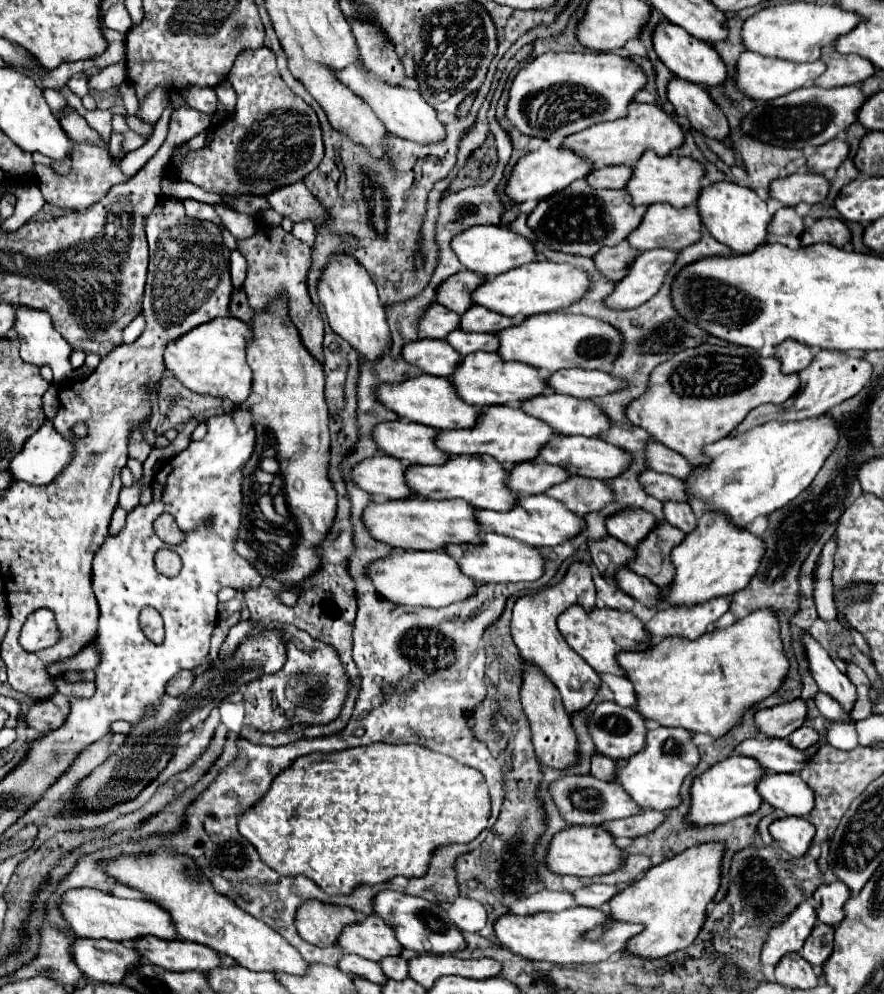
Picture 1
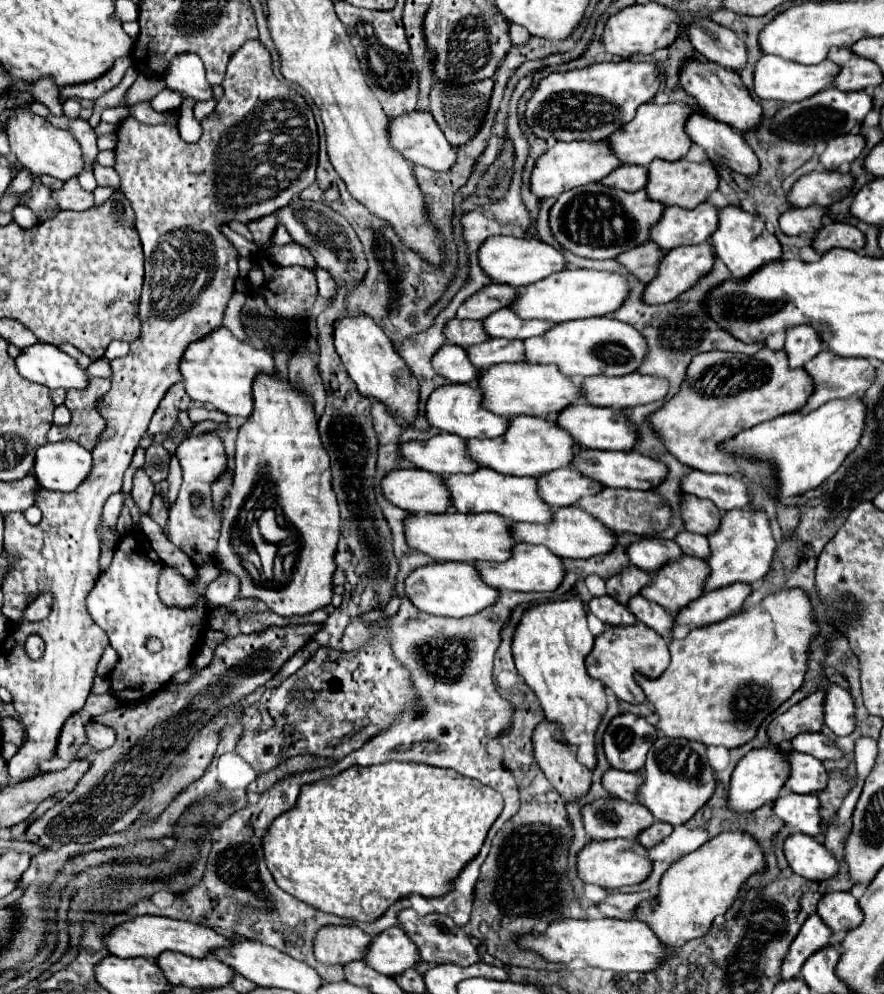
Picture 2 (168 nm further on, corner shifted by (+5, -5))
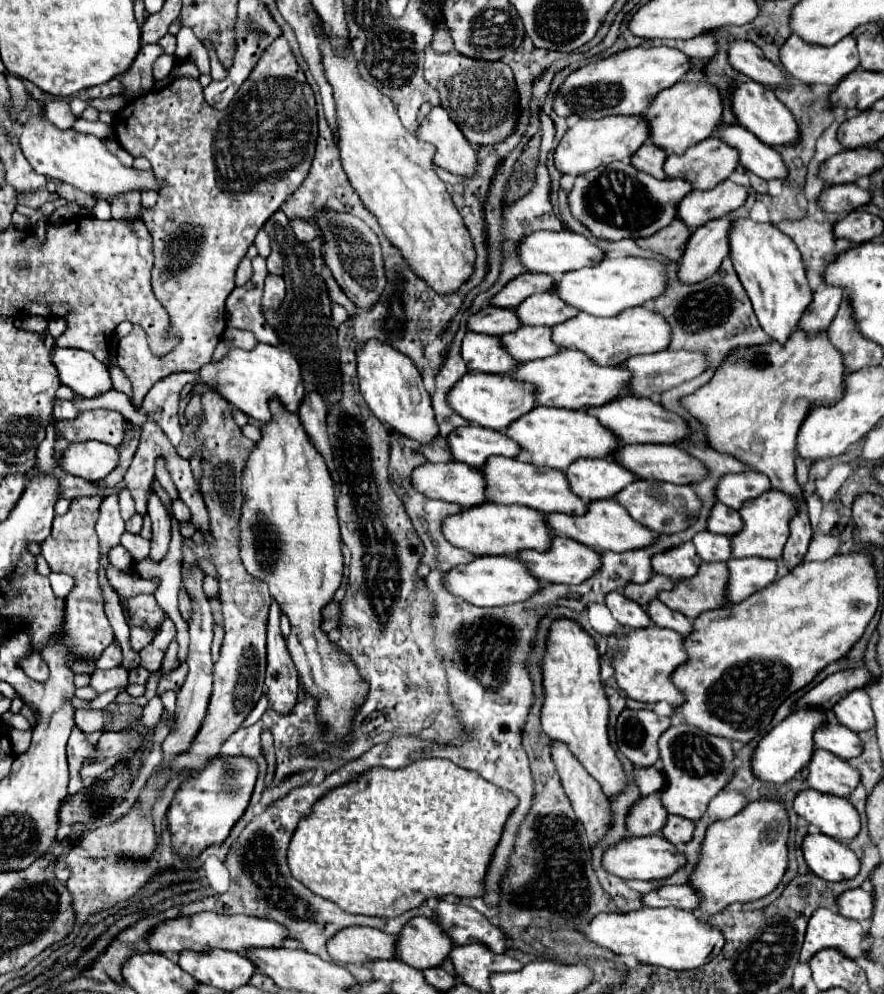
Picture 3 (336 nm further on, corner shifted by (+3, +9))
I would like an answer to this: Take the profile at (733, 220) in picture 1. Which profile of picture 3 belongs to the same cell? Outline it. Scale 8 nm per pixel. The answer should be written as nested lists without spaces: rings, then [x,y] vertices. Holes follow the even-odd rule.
[[[735,216],[729,230],[729,248],[729,258],[739,274],[743,288],[747,290],[753,302],[753,310],[759,318],[761,328],[773,340],[783,344],[789,334],[797,328],[801,314],[813,300],[797,246],[789,236],[781,234],[781,230],[777,230],[769,222],[761,224]]]

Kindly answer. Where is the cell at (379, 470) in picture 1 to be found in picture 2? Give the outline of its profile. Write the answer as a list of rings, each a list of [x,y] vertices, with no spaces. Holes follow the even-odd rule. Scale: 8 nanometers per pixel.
[[[395,470],[381,480],[381,490],[395,506],[413,514],[443,514],[453,506],[443,476],[427,470]]]

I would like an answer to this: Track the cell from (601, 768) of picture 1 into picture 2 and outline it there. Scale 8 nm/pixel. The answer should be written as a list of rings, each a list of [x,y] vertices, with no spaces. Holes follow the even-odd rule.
[[[607,770],[603,776],[603,788],[625,802],[637,802],[637,788],[643,784],[641,774],[631,774],[623,770]]]

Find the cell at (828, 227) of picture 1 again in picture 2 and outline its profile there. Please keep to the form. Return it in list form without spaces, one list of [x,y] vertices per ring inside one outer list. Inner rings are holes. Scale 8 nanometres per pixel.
[[[831,222],[819,230],[817,238],[813,240],[813,248],[819,254],[829,252],[833,248],[847,248],[847,250],[861,252],[865,248],[865,234],[851,224]]]

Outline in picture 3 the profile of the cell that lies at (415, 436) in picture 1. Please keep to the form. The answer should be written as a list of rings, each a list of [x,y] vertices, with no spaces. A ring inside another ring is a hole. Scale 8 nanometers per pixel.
[[[461,426],[453,430],[447,436],[447,446],[453,460],[465,462],[473,468],[483,466],[493,454],[509,458],[517,458],[521,454],[521,448],[513,440],[505,438],[503,432],[479,426]]]

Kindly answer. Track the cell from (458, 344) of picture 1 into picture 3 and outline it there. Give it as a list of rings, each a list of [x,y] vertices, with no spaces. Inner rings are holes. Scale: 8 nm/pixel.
[[[521,326],[513,334],[499,336],[499,340],[505,352],[509,352],[517,362],[547,358],[559,352],[559,348],[551,340],[549,326]]]

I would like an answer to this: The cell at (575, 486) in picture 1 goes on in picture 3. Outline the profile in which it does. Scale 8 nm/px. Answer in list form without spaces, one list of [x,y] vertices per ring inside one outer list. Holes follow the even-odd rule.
[[[659,480],[631,482],[629,486],[625,486],[625,490],[621,490],[621,494],[615,494],[613,500],[619,502],[637,522],[641,522],[643,526],[649,526],[649,530],[657,534],[673,534],[673,532],[685,530],[695,522],[697,518],[695,514],[699,514],[699,508],[701,508],[699,498],[689,486],[677,486],[669,482],[659,482]]]

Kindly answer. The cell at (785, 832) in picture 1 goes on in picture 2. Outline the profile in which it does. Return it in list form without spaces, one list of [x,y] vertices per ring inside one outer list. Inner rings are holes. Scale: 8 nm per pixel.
[[[793,834],[785,840],[785,858],[791,870],[805,880],[823,882],[839,872],[839,862],[835,856],[815,838]]]

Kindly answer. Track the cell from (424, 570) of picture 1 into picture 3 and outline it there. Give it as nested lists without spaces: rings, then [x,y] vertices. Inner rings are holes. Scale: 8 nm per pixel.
[[[477,556],[467,564],[453,566],[443,576],[443,586],[457,598],[471,602],[475,606],[505,606],[527,600],[533,592],[541,588],[541,582],[535,580],[527,566],[511,556]]]

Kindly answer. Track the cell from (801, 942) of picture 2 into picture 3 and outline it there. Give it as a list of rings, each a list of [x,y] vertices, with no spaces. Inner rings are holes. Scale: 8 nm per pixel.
[[[827,908],[815,910],[807,924],[799,962],[807,962],[821,948],[839,948],[845,956],[855,960],[865,954],[865,936],[867,932],[857,920],[847,920]]]

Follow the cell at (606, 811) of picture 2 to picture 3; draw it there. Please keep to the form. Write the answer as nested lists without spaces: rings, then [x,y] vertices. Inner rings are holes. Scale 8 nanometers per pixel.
[[[649,794],[639,798],[629,810],[625,818],[625,826],[629,836],[649,836],[659,834],[667,822],[667,810],[661,806],[659,794]]]

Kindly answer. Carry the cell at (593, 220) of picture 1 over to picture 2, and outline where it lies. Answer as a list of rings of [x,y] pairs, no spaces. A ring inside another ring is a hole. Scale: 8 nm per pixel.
[[[591,182],[583,188],[563,192],[549,214],[553,236],[559,244],[583,258],[615,258],[629,248],[645,244],[651,228],[661,220],[665,204],[647,198],[645,190],[625,192],[619,188],[605,186],[603,182]]]

